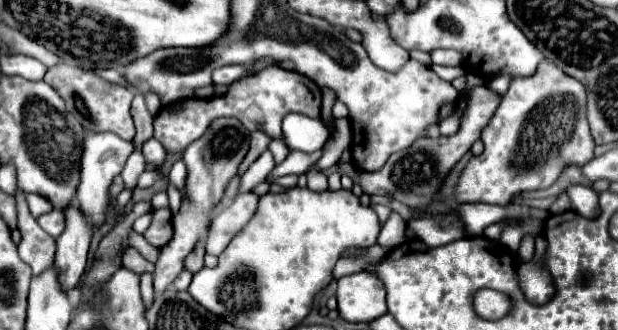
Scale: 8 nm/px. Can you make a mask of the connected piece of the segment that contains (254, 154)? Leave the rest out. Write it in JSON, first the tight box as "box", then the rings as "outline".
{"box":[237,133,271,175],"outline":[[[251,133],[251,145],[249,145],[249,151],[247,151],[243,163],[239,165],[237,175],[243,175],[243,173],[249,169],[249,165],[251,165],[251,163],[267,149],[269,141],[271,141],[271,139],[269,139],[265,133]]]}

